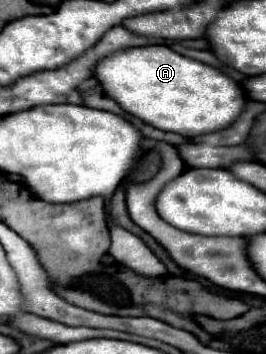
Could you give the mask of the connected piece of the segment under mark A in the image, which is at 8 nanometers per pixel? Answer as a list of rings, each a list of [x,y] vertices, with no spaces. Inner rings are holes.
[[[141,46],[119,50],[99,60],[93,76],[127,114],[153,128],[175,132],[185,138],[227,128],[245,108],[245,94],[235,80],[213,66],[185,58],[169,46]]]

